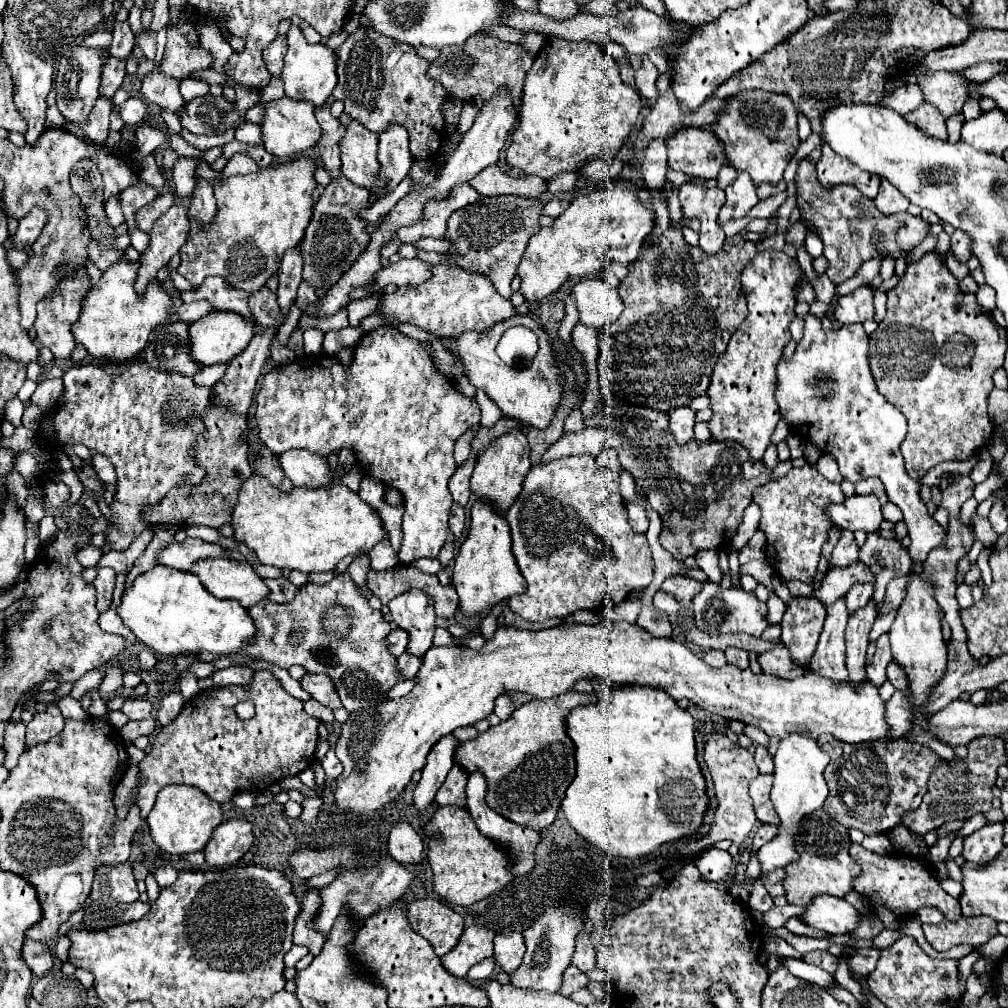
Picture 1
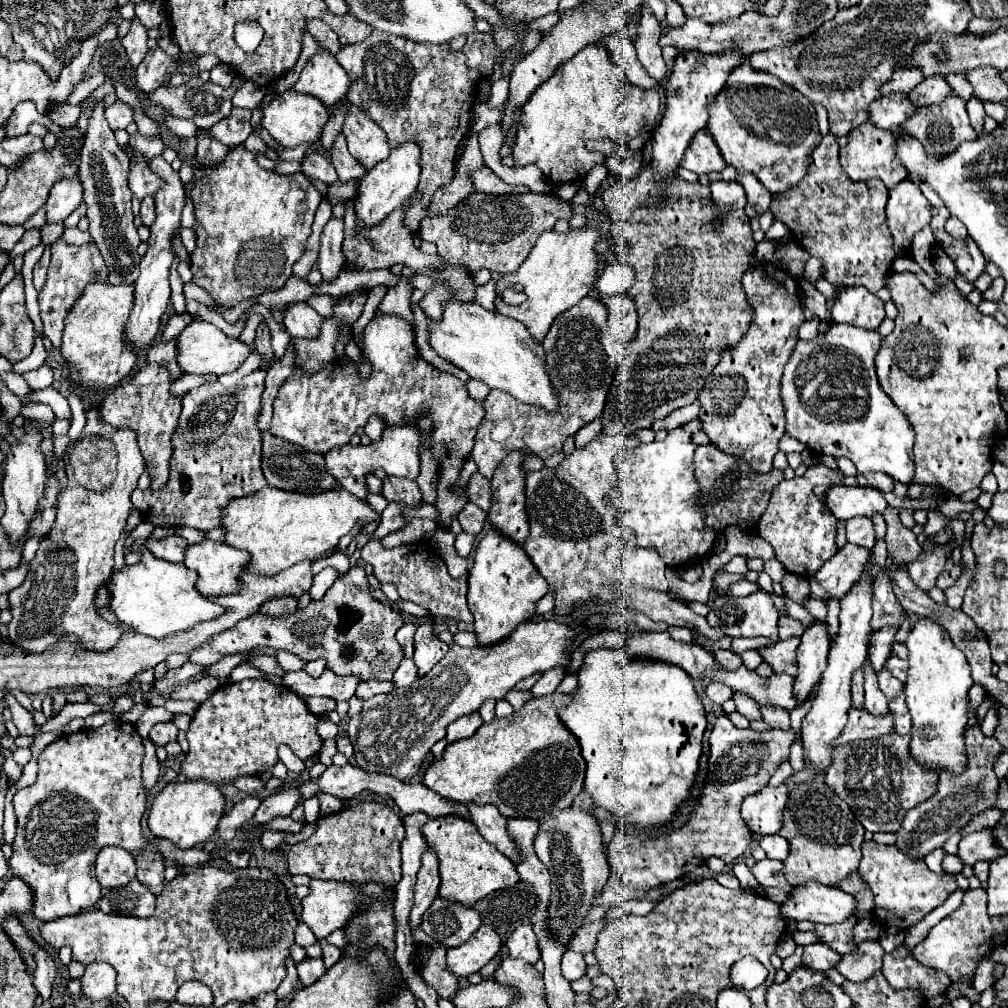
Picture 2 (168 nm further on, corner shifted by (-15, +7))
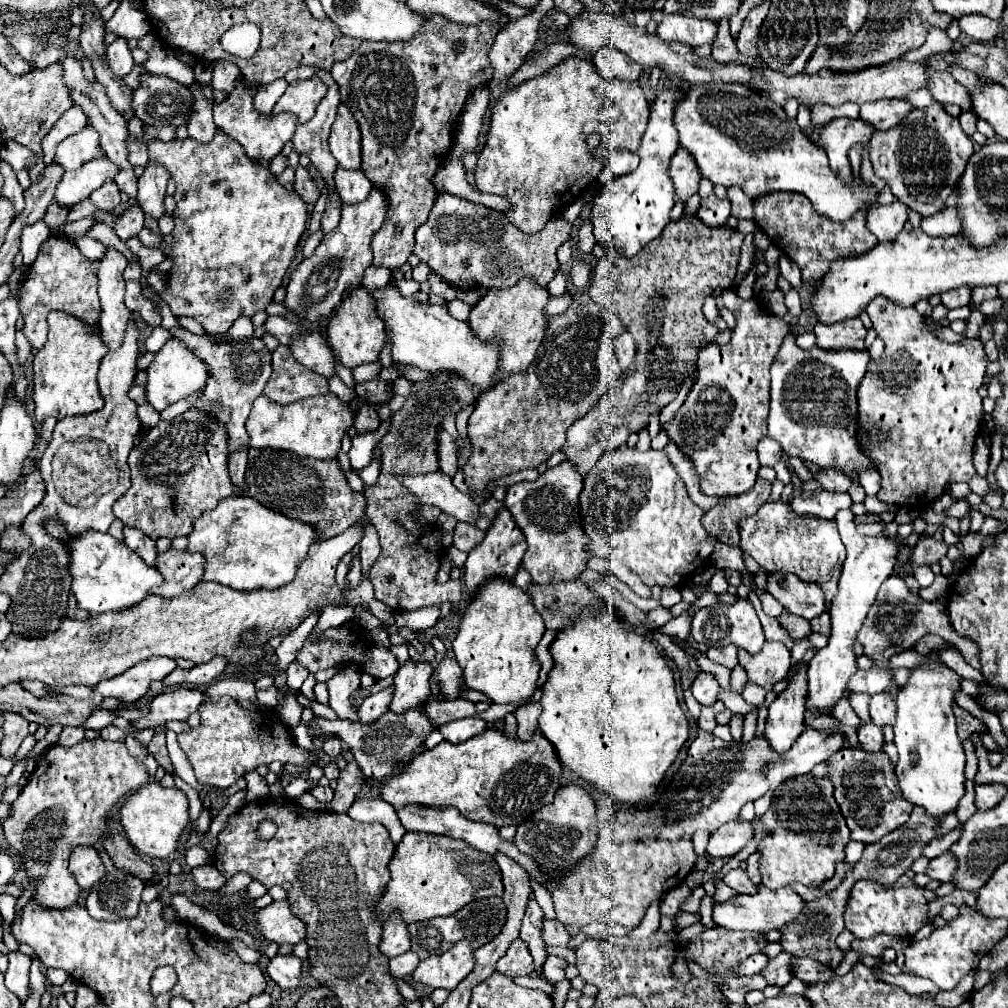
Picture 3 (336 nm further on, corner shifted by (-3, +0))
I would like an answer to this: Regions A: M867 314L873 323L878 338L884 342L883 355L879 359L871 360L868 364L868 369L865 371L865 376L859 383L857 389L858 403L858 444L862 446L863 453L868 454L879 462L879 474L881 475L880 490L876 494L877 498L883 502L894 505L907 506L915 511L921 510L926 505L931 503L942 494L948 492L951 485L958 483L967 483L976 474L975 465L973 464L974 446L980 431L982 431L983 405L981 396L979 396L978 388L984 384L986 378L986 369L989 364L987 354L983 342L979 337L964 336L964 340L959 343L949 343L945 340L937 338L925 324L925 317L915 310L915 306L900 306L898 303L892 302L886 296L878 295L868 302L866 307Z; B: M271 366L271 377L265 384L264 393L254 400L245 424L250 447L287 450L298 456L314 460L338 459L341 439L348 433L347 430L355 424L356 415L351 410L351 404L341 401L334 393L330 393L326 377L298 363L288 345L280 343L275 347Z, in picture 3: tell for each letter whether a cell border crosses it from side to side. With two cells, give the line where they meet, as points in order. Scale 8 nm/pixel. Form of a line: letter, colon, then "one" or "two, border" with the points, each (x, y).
A: one
B: two, border (264, 392), (268, 397), (281, 404), (289, 403), (301, 397), (329, 393)

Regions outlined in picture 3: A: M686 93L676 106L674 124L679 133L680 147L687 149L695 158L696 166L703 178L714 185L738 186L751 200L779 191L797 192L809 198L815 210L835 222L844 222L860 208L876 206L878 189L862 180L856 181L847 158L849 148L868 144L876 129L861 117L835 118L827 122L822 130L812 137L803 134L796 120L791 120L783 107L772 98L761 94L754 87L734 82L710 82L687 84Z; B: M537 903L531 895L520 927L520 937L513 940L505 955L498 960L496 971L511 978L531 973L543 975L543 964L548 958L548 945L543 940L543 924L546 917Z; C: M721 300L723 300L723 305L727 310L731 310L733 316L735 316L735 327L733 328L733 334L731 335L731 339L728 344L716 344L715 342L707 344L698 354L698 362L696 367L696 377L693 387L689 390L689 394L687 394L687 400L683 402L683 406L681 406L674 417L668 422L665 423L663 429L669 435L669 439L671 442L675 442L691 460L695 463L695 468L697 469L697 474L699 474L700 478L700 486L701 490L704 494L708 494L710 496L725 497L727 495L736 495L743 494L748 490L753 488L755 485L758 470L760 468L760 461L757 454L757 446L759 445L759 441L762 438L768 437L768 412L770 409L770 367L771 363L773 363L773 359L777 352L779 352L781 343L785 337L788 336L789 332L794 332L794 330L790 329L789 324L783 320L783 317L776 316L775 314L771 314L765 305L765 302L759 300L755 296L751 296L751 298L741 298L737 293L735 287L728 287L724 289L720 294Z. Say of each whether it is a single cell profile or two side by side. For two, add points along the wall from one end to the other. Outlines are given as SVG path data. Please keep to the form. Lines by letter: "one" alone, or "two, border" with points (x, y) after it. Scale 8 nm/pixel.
A: two, border (812, 137), (826, 153), (829, 167), (846, 183), (856, 181)
B: two, border (520, 937), (528, 949), (534, 972)
C: one

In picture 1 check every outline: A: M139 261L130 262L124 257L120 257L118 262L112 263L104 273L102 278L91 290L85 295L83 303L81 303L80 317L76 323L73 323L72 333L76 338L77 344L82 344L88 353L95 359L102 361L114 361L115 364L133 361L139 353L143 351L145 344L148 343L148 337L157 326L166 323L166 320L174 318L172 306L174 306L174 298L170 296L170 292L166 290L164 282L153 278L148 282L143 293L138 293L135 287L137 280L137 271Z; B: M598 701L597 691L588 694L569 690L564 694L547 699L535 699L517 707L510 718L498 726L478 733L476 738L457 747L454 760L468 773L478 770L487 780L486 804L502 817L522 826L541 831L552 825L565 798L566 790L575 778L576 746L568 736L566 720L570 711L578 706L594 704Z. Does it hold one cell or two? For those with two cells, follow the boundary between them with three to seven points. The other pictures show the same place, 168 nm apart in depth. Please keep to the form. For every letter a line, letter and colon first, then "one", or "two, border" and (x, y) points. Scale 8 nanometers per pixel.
A: one
B: one

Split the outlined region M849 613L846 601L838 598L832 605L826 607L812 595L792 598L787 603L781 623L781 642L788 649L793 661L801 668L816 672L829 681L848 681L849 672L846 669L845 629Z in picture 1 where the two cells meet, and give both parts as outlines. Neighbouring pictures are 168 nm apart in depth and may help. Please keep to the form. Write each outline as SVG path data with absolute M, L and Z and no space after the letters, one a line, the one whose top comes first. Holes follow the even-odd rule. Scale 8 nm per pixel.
M812 595L792 598L781 623L781 642L793 661L807 668L825 624L826 606Z
M838 598L826 608L825 624L816 645L815 654L807 669L816 672L829 681L848 681L846 669L845 629L849 613L846 601Z

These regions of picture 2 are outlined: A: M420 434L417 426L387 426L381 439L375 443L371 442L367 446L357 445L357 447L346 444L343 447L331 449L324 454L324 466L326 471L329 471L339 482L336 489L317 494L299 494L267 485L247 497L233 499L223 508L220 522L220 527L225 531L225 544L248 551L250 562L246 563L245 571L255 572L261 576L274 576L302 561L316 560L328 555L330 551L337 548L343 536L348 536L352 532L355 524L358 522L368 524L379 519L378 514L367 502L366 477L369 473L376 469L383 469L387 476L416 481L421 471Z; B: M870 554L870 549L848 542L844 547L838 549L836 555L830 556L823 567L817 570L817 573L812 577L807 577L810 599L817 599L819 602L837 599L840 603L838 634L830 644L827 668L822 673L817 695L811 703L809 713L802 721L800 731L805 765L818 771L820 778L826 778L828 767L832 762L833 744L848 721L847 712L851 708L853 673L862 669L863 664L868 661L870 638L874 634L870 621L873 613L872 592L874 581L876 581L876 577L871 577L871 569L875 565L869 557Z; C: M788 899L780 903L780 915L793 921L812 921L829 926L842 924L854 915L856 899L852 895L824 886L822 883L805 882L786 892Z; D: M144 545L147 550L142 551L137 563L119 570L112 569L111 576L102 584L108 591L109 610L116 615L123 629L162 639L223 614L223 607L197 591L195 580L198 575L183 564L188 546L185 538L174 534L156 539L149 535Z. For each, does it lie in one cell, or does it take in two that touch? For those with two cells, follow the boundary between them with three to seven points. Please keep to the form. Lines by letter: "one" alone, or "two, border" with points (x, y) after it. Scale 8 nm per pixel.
A: two, border (339, 486), (346, 488), (366, 502)
B: two, border (869, 557), (863, 564), (858, 577), (840, 600)
C: one
D: two, border (147, 550), (154, 556), (171, 562), (182, 563)

